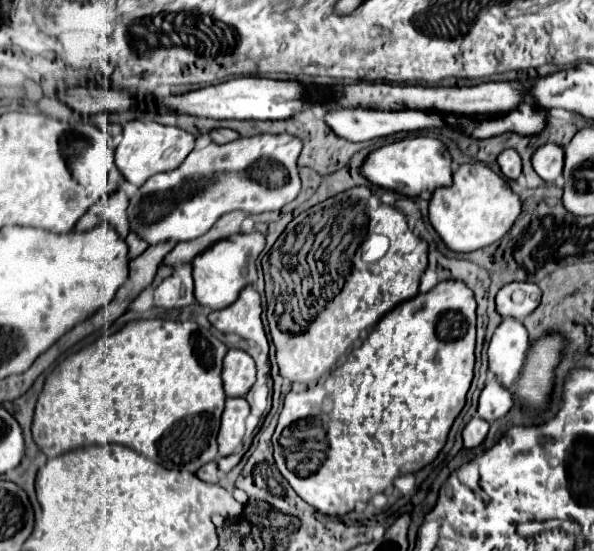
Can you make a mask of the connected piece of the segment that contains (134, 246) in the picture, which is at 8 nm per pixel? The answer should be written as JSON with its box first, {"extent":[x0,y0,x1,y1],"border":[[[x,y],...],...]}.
{"extent":[126,233,148,259],"border":[[[130,233],[130,235],[126,237],[126,245],[128,245],[128,257],[130,257],[130,259],[138,257],[140,253],[144,253],[144,251],[148,249],[148,245],[146,245],[140,237],[136,237],[134,233]]]}

